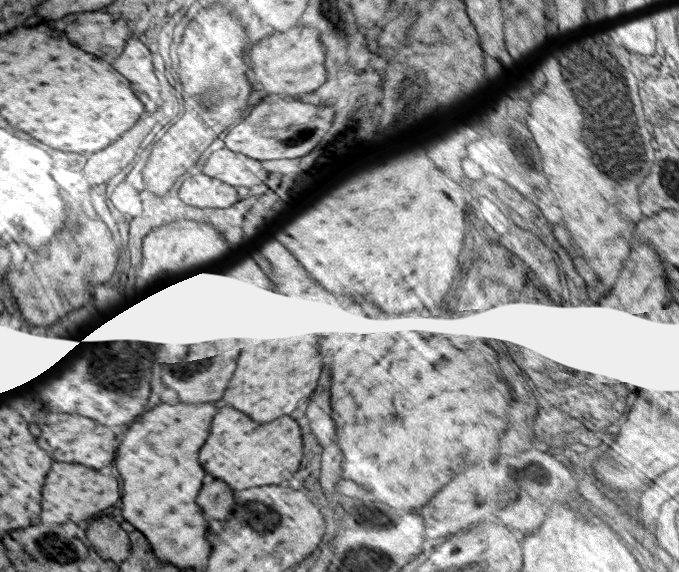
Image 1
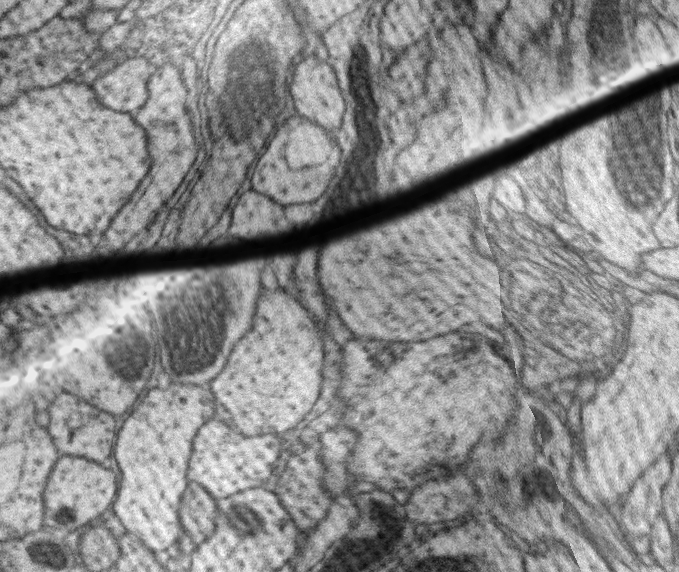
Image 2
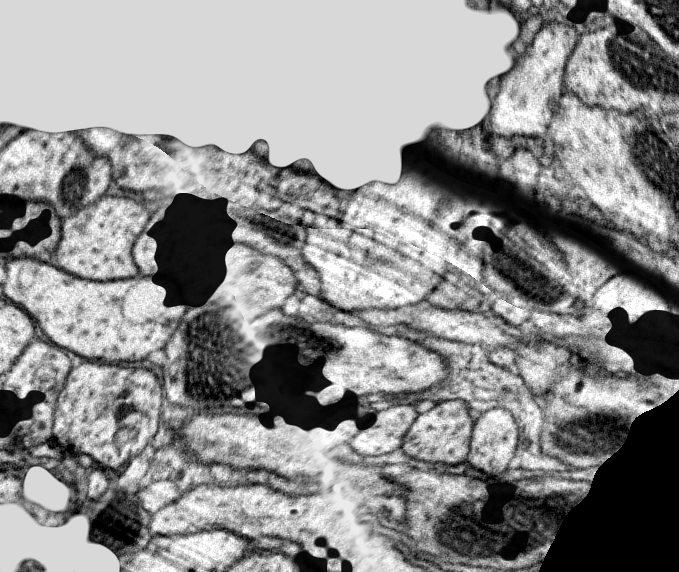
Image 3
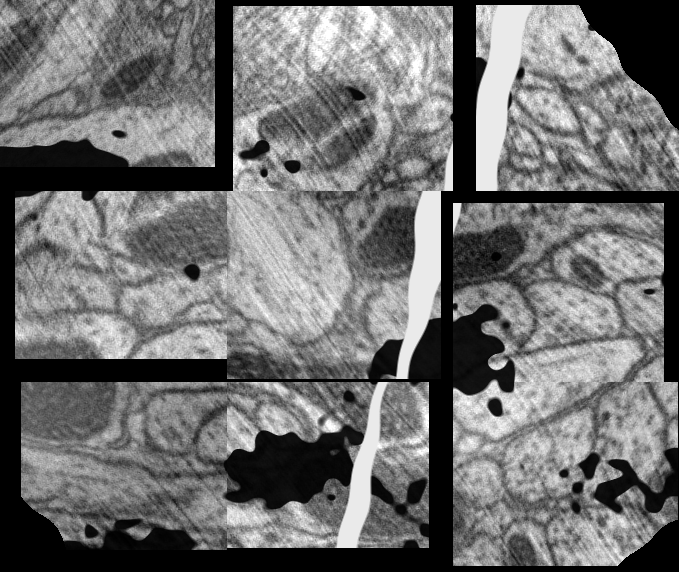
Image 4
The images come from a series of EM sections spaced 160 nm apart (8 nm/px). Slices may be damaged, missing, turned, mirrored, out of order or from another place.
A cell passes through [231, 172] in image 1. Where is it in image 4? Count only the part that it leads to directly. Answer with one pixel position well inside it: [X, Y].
[234, 433]

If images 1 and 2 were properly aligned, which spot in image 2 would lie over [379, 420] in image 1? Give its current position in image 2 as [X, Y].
[379, 434]

